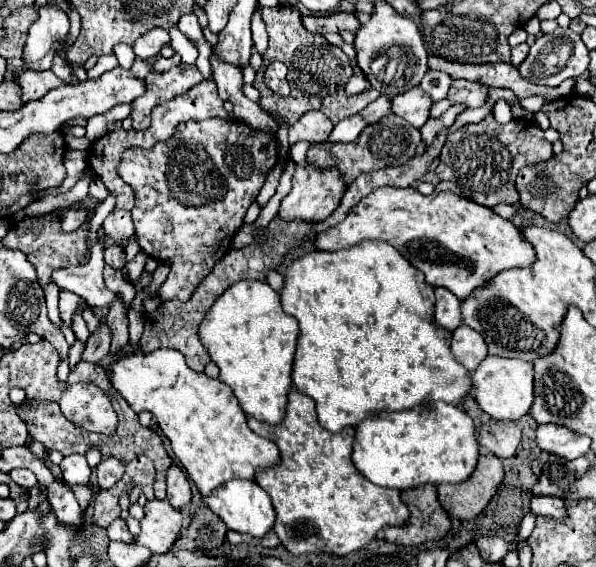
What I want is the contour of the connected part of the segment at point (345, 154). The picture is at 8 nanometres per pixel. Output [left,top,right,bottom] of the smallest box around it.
[307,115,421,185]

